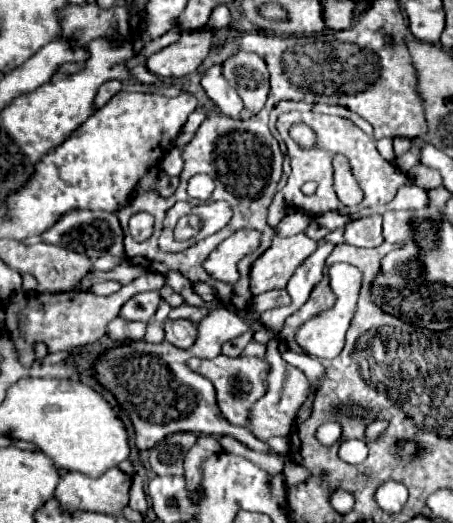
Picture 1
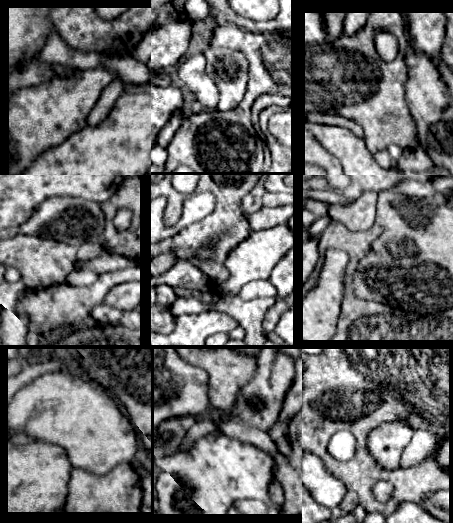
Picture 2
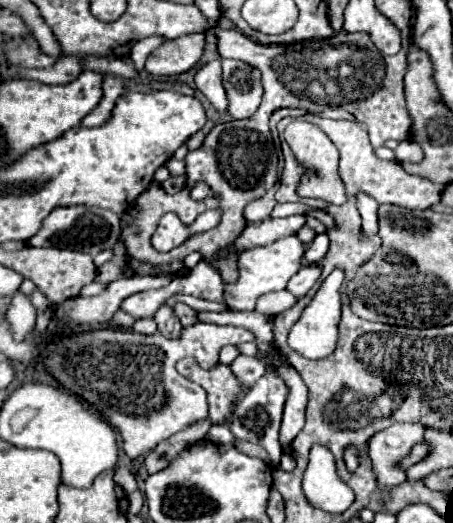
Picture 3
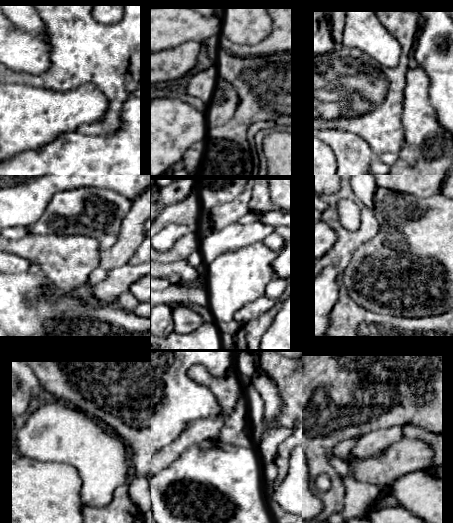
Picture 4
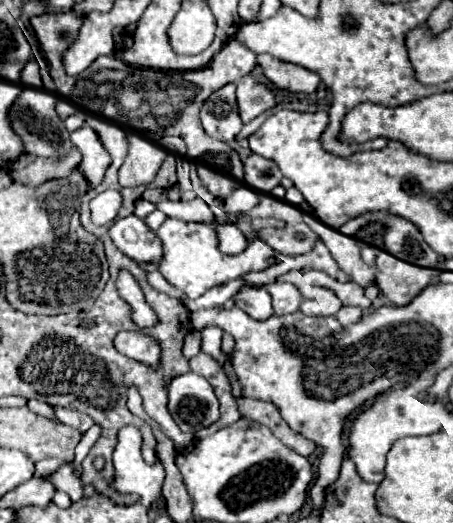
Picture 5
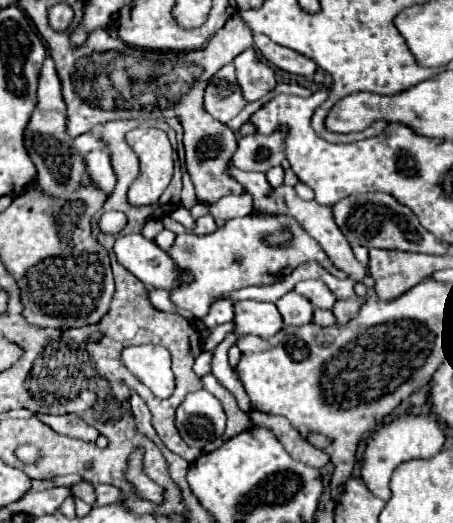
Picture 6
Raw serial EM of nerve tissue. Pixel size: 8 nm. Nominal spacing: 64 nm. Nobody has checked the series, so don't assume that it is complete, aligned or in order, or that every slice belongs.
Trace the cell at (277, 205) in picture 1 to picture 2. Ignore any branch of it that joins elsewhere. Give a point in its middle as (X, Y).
(252, 203)

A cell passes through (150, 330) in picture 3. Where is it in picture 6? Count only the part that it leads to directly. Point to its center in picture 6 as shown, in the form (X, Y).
(323, 318)

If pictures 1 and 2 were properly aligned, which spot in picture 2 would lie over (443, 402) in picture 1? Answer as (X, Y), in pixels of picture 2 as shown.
(433, 395)

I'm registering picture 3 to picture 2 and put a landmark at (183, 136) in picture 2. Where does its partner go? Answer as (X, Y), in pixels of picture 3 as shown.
(201, 145)

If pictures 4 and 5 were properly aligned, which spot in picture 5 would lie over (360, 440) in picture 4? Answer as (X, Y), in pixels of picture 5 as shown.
(63, 416)

